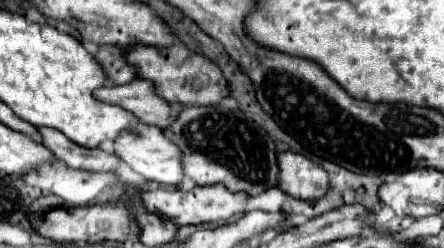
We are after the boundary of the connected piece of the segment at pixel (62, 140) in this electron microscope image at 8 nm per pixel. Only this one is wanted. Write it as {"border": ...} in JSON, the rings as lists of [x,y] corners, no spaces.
{"border":[[[39,127],[43,137],[43,145],[69,167],[87,169],[87,171],[117,171],[117,157],[109,155],[101,149],[89,149],[73,143],[61,131],[51,127]]]}

